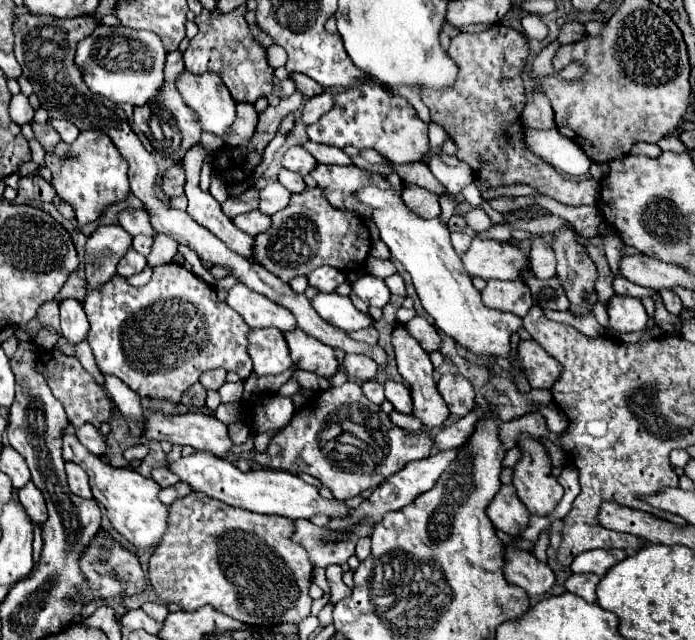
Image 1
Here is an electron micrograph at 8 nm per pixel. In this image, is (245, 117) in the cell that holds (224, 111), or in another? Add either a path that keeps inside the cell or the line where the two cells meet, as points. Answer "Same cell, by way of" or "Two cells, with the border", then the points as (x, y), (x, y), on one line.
Two cells, with the border (223, 139), (223, 137), (226, 136), (226, 132), (230, 131), (230, 126), (234, 123), (234, 120), (236, 119), (237, 103)

